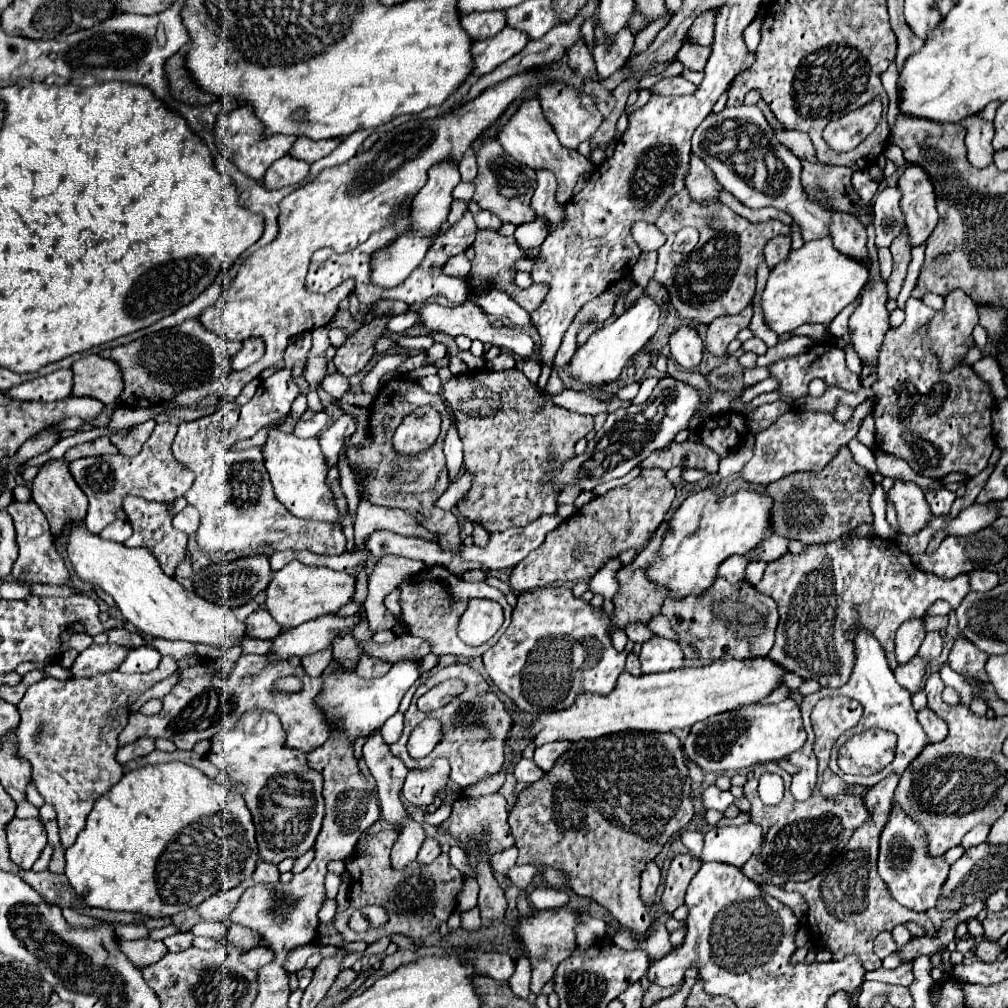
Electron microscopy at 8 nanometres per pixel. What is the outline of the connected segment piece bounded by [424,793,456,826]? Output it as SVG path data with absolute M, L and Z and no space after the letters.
M446 793L446 798L440 808L434 813L426 813L424 815L424 821L433 826L442 824L451 813L451 804L455 801L455 797L453 793Z

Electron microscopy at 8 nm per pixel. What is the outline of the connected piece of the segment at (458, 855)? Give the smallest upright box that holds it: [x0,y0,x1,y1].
[448,846,472,876]

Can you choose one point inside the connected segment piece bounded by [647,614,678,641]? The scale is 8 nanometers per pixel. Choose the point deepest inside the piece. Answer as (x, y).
(660, 625)

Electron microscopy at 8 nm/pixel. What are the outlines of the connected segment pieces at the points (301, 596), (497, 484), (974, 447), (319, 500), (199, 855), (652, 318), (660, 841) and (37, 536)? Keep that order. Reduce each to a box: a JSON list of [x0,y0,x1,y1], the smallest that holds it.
[[266,560,356,630],[444,364,594,532],[872,298,996,478],[262,428,338,522],[64,762,260,918],[568,294,662,386],[510,732,694,934],[6,500,72,586]]

